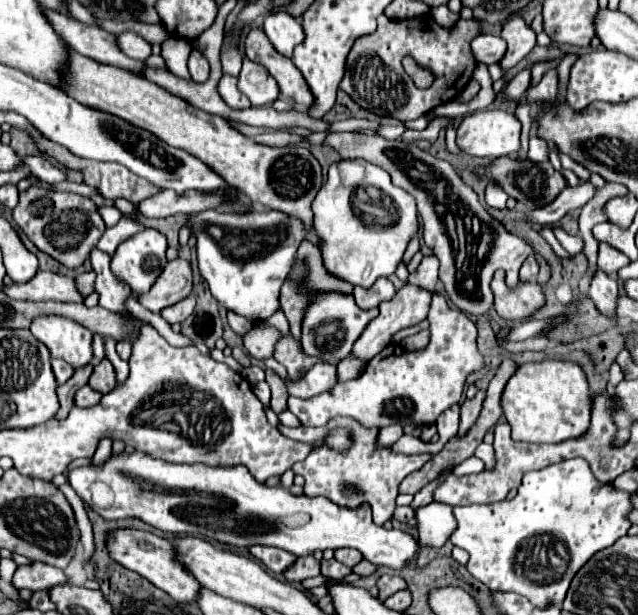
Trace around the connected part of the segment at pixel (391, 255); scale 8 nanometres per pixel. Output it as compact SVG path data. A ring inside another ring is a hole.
M338 164L330 166L328 180L318 190L318 196L312 202L312 212L314 212L312 224L316 236L320 238L322 264L326 272L350 282L352 286L362 286L362 288L370 288L378 278L382 276L388 278L396 272L408 248L408 242L418 234L418 226L420 226L414 198L406 194L402 188L394 186L390 176L382 168L378 168L378 180L370 180L368 186L380 188L396 204L400 218L394 226L366 226L360 218L356 218L350 204L350 196L354 188L342 182Z

